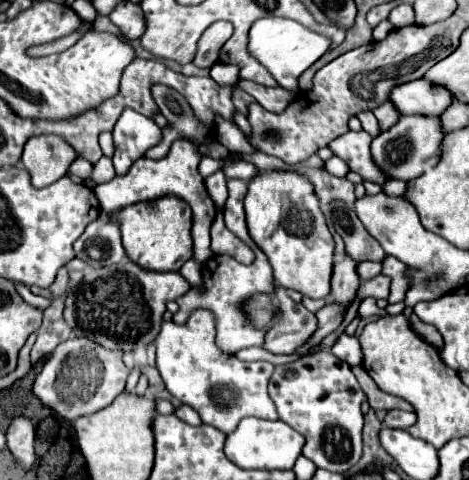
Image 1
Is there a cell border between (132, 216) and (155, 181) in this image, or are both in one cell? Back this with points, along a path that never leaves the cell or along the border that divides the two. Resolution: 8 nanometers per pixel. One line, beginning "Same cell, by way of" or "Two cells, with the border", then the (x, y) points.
Two cells, with the border (110, 214), (140, 202), (156, 201), (166, 196), (178, 197), (192, 211), (192, 258)

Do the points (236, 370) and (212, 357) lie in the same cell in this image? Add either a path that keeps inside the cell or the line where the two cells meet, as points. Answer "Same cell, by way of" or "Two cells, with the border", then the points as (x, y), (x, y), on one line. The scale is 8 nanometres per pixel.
Same cell, by way of (220, 369), (203, 357)

